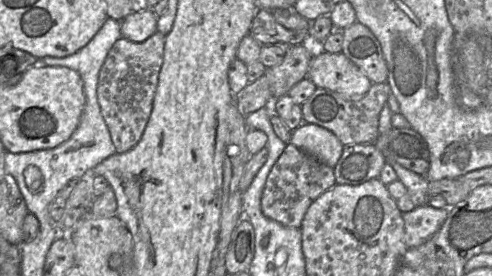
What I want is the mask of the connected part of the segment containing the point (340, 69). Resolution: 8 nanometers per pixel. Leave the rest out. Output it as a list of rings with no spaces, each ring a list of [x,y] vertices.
[[[315,49],[309,63],[307,78],[317,88],[334,91],[344,98],[361,99],[372,82],[342,52],[328,53]]]

